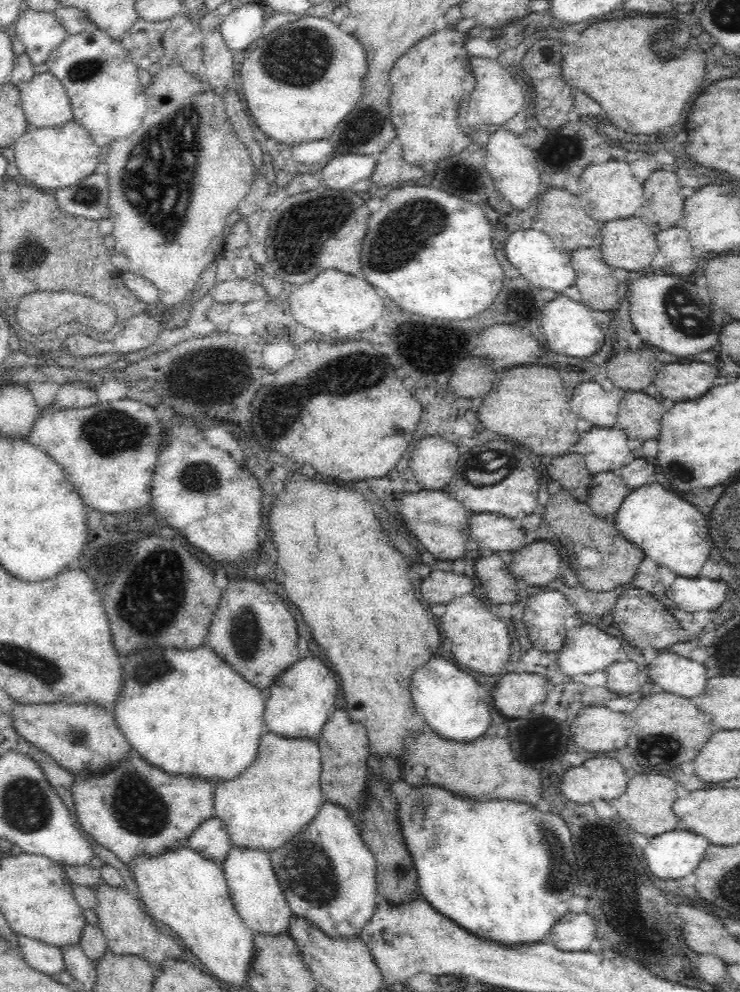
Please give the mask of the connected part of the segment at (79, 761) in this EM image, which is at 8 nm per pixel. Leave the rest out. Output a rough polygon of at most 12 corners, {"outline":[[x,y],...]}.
{"outline":[[18,704],[16,733],[74,776],[130,756],[114,711]]}

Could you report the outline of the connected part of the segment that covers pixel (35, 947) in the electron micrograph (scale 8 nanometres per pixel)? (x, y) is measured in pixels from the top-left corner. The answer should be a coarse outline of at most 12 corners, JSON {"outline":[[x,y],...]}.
{"outline":[[18,935],[24,960],[44,974],[65,970],[60,947]]}

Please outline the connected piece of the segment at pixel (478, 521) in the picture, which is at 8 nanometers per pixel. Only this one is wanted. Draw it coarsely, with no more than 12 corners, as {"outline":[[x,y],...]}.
{"outline":[[470,515],[479,548],[512,553],[528,543],[505,515]]}

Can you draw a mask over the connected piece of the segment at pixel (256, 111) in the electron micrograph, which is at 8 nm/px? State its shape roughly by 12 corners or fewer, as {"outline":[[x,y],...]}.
{"outline":[[330,20],[262,37],[245,104],[280,148],[328,138],[367,56]]}

